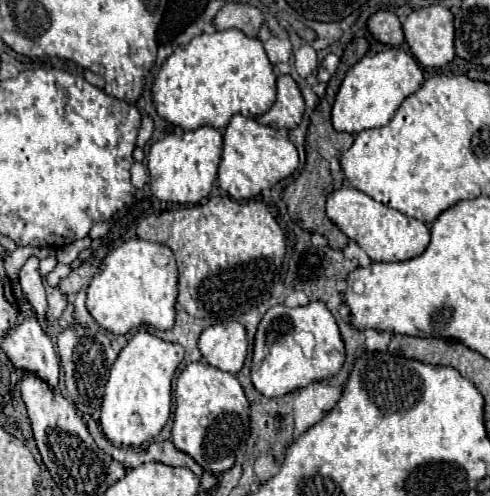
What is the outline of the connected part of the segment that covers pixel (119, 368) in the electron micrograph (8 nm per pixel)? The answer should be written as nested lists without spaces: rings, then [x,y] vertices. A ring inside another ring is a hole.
[[[138,331],[120,351],[110,369],[100,413],[102,431],[114,447],[138,447],[162,431],[172,415],[172,379],[182,359],[184,349],[180,345],[162,341],[148,331]]]

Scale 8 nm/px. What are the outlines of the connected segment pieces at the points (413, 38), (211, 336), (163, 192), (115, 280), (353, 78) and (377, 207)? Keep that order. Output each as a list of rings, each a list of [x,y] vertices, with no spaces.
[[[430,5],[430,7],[410,13],[408,19],[404,21],[404,35],[406,35],[406,43],[410,45],[410,51],[424,67],[444,67],[456,57],[454,53],[454,15],[450,13],[450,9],[442,5]]]
[[[238,321],[212,325],[204,329],[198,345],[204,359],[212,367],[228,373],[238,373],[248,355],[246,327]]]
[[[198,127],[194,131],[184,131],[182,135],[166,135],[164,139],[152,143],[148,153],[150,169],[150,189],[160,201],[172,203],[198,203],[210,195],[216,183],[216,171],[222,155],[222,133],[214,127]]]
[[[130,239],[110,251],[102,261],[100,271],[88,287],[86,307],[96,323],[114,335],[126,335],[142,325],[164,331],[174,327],[176,293],[178,267],[172,251],[158,243]]]
[[[392,47],[374,55],[368,53],[346,73],[332,107],[332,125],[336,131],[346,131],[352,135],[360,133],[362,129],[382,127],[394,117],[402,101],[410,97],[422,83],[424,75],[414,57],[406,51]]]
[[[342,187],[334,191],[328,197],[326,213],[344,235],[348,235],[366,251],[372,261],[408,261],[422,255],[430,243],[430,229],[426,223],[408,219],[404,213],[374,201],[354,187]]]

